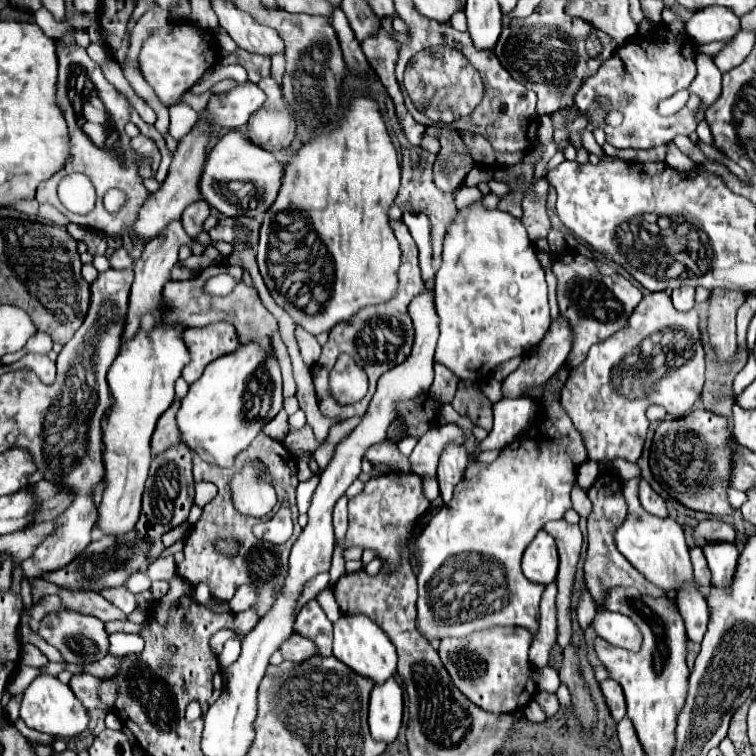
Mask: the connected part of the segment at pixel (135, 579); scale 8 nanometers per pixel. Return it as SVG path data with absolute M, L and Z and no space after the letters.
M130 573L130 577L126 579L126 589L130 593L140 593L140 591L146 591L150 589L150 581L144 577L144 573Z

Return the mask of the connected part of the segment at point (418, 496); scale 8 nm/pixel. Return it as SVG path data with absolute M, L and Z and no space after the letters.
M390 471L378 479L372 479L364 485L364 491L348 501L348 531L342 539L336 539L336 545L342 547L362 547L362 549L374 549L378 553L378 559L388 569L398 569L398 561L402 561L402 549L408 545L408 535L412 533L416 521L428 511L430 501L422 493L422 479L416 473L400 473L400 471Z

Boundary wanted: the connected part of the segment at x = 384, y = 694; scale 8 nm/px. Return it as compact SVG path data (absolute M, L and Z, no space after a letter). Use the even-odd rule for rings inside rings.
M394 677L386 679L382 685L374 685L370 693L370 733L378 741L394 741L402 725L402 689Z

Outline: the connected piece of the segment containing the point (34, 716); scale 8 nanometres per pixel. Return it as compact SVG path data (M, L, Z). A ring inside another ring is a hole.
M38 675L24 691L22 697L22 707L20 707L20 717L24 719L24 723L36 731L42 733L50 733L54 737L74 737L80 735L86 727L88 727L88 713L82 707L82 703L76 699L76 695L72 693L72 689L62 683L58 677L52 675Z

